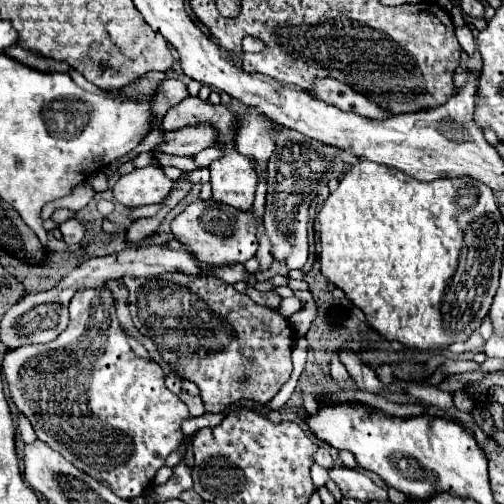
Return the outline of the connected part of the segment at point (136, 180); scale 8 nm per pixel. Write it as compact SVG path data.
M144 167L134 169L120 179L112 187L114 201L126 207L142 207L148 203L160 203L172 189L172 181L164 175L160 167Z

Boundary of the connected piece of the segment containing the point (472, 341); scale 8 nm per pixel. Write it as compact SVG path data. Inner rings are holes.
M474 331L468 341L464 343L464 351L482 351L484 349L484 339L480 335L480 331Z

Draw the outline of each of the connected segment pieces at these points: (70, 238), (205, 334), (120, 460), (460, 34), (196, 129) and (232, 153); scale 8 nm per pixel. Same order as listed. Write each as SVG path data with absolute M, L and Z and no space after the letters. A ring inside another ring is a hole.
M68 219L68 221L60 223L60 231L62 231L64 241L68 245L78 245L84 239L84 235L86 235L86 225L76 221L76 219Z
M162 273L158 277L126 277L124 285L130 291L132 321L142 335L152 339L152 329L178 329L174 333L176 347L164 349L160 355L174 373L198 385L208 413L220 413L240 399L268 403L290 379L294 333L278 311L254 303L216 277Z
M104 287L78 291L70 301L68 329L52 343L24 345L8 351L2 361L2 373L14 405L30 419L38 439L96 481L108 485L122 499L142 497L154 485L156 471L166 463L166 457L184 441L180 423L190 417L188 407L178 395L168 391L160 365L132 351L116 319L112 293Z
M464 25L464 27L458 27L458 29L456 29L456 37L458 37L462 49L466 49L466 53L472 55L474 49L476 49L476 43L474 43L474 35L472 35L472 31L470 31L466 25Z
M200 123L166 133L166 139L160 145L156 145L156 149L170 155L194 157L198 151L212 147L216 143L218 143L218 129L210 123Z
M234 145L224 149L224 155L210 163L212 199L236 209L250 209L254 201L258 175L250 157L242 155Z

